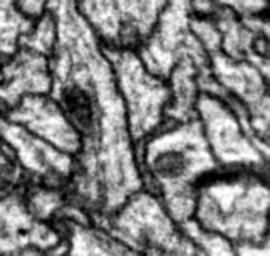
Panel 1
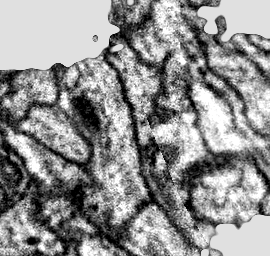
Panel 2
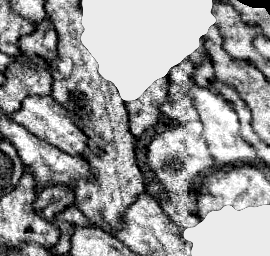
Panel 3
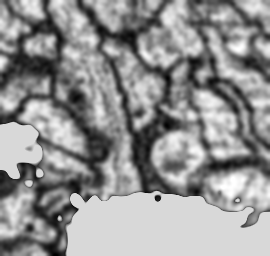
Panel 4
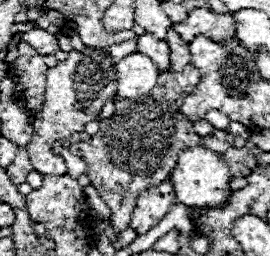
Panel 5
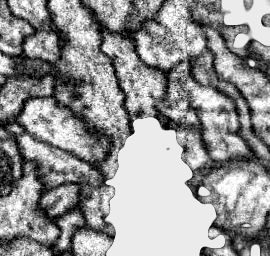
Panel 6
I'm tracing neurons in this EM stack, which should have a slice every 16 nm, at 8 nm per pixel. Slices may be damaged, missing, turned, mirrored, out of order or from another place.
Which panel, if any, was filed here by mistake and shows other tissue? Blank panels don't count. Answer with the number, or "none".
5

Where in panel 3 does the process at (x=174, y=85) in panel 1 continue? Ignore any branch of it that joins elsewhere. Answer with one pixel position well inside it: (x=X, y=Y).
(x=179, y=107)

